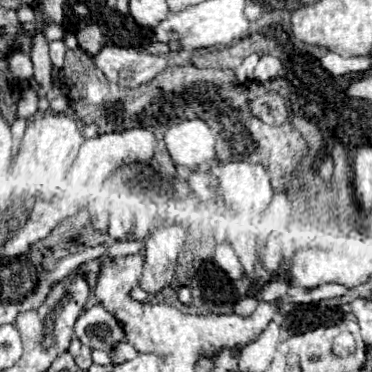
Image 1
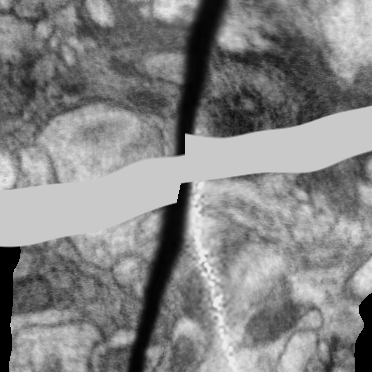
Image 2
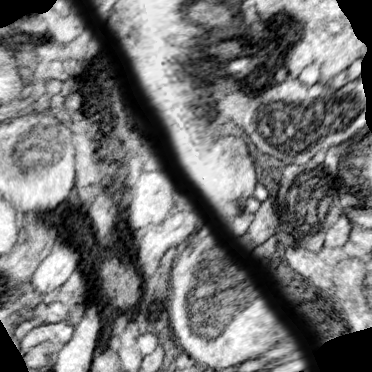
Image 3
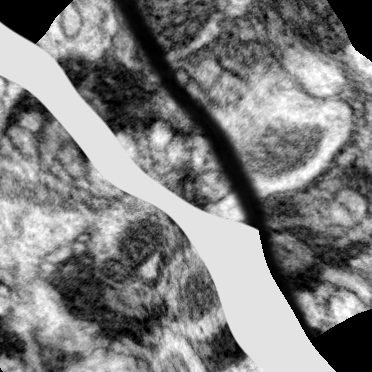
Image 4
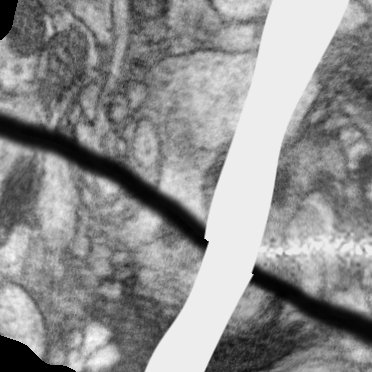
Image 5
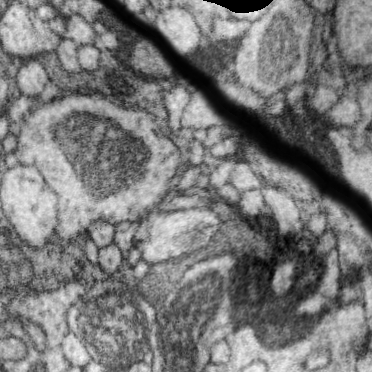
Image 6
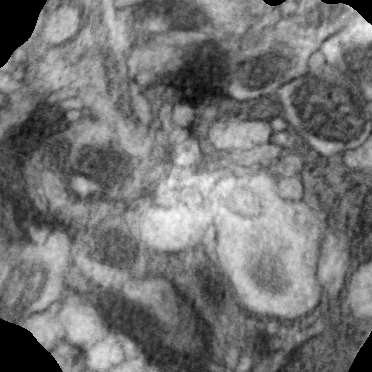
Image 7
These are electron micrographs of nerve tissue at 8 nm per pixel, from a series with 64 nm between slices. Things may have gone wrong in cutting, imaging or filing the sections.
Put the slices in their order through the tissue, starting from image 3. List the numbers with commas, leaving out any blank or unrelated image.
3, 6, 4, 7, 2, 5, 1

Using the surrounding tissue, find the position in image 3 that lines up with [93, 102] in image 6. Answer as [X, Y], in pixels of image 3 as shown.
[178, 322]

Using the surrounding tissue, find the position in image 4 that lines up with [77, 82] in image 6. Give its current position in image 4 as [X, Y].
[328, 182]

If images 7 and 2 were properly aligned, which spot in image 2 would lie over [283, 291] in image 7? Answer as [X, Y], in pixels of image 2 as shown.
[75, 131]

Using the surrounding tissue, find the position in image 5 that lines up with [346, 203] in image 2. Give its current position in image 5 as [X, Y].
[100, 310]

